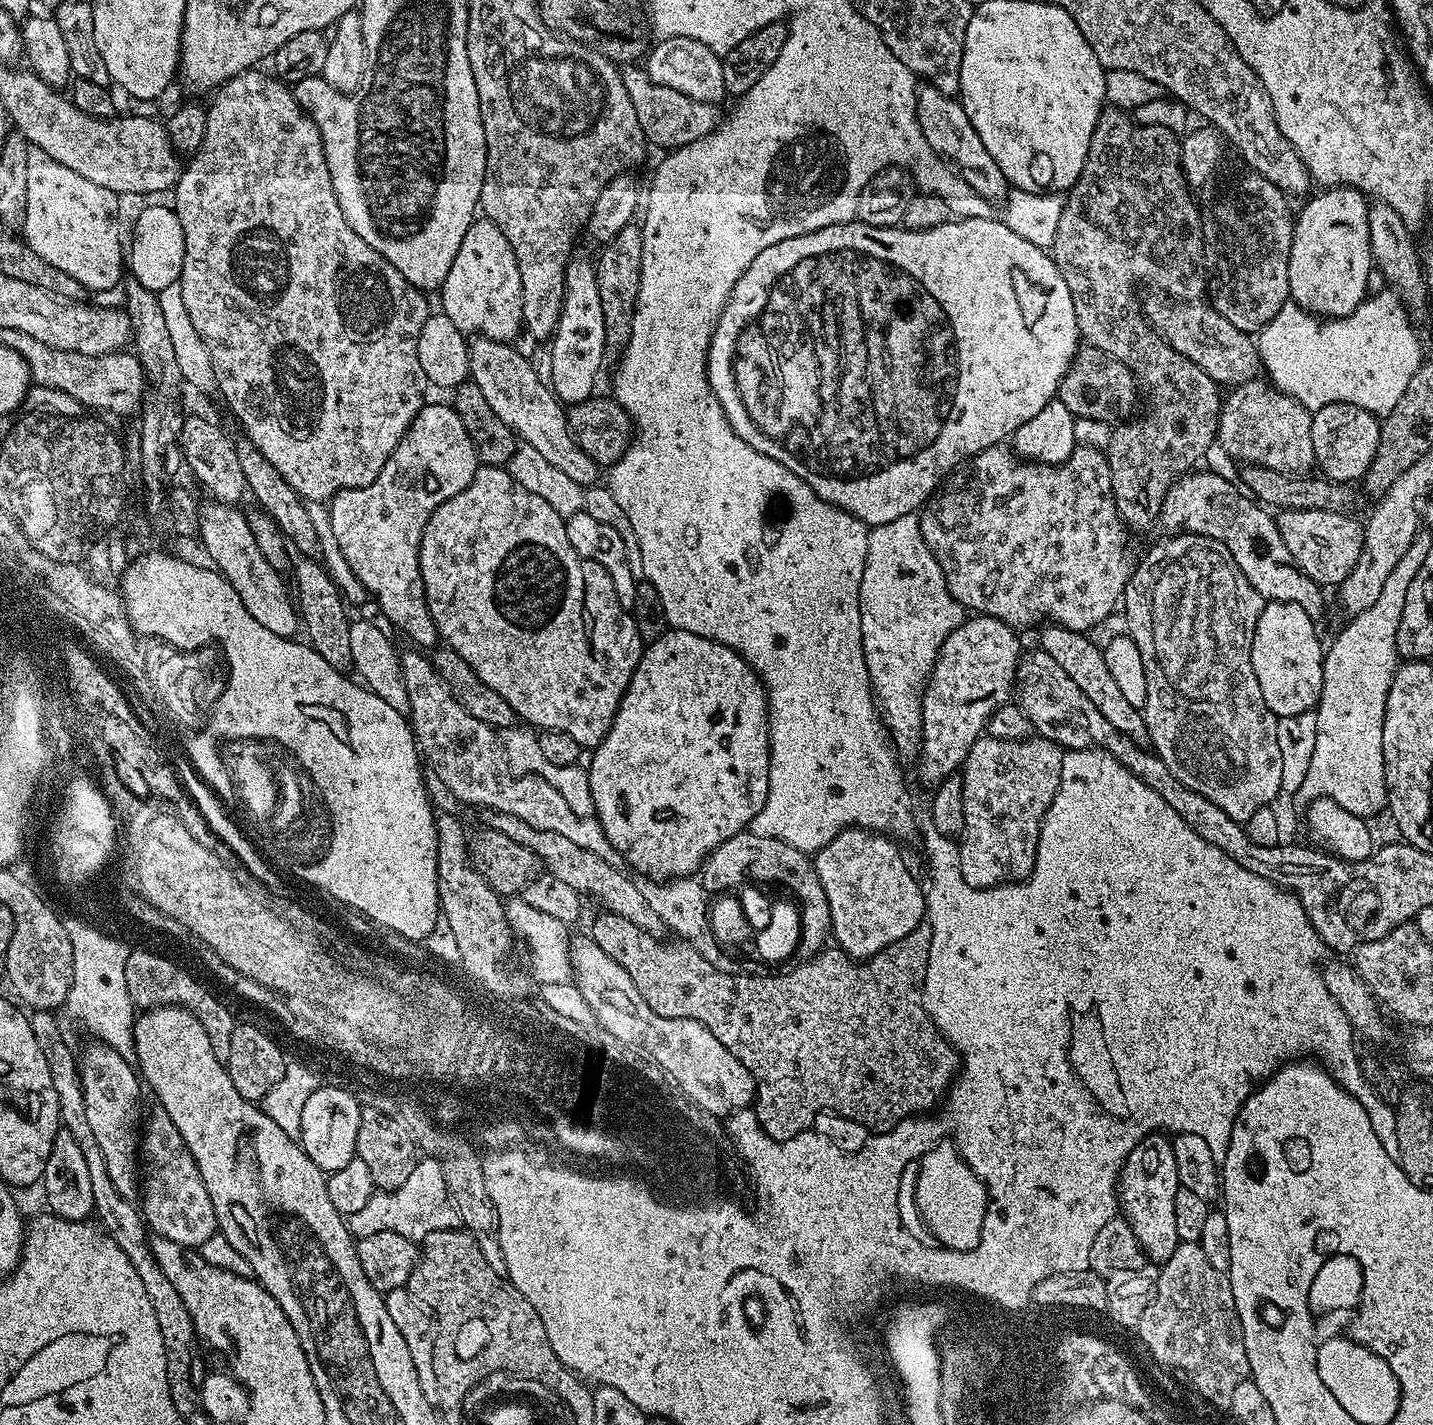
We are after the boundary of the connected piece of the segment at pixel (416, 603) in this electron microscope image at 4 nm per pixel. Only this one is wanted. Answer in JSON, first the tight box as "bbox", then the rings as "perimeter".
{"bbox":[330,403,478,650],"perimeter":[[[425,403],[408,432],[401,438],[394,454],[382,466],[378,478],[370,482],[370,486],[347,488],[333,496],[330,501],[330,522],[334,526],[334,534],[338,538],[338,547],[350,562],[350,570],[366,586],[369,597],[380,607],[380,612],[400,632],[405,632],[420,650],[432,650],[437,647],[438,637],[434,618],[430,618],[430,606],[426,602],[426,590],[422,586],[422,572],[418,562],[420,553],[420,535],[424,523],[434,514],[434,510],[442,502],[454,498],[474,478],[478,461],[474,442],[470,442],[470,434],[466,434],[466,426],[462,426],[462,418],[458,418],[451,403]]]}

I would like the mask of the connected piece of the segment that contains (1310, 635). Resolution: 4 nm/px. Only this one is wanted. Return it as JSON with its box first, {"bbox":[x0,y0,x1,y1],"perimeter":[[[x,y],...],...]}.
{"bbox":[1250,600,1326,717],"perimeter":[[[1277,600],[1267,601],[1258,618],[1250,658],[1262,698],[1266,698],[1266,706],[1270,706],[1277,717],[1310,712],[1320,703],[1326,648],[1323,643],[1320,645],[1316,624],[1317,621],[1306,614],[1302,606]]]}

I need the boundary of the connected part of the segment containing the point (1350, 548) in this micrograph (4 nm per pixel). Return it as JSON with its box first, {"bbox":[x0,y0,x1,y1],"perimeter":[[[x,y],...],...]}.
{"bbox":[1276,510,1364,586],"perimeter":[[[1330,510],[1281,511],[1276,516],[1278,534],[1286,542],[1292,561],[1298,565],[1313,582],[1321,586],[1339,586],[1354,570],[1364,544],[1364,524],[1355,520],[1355,515]]]}

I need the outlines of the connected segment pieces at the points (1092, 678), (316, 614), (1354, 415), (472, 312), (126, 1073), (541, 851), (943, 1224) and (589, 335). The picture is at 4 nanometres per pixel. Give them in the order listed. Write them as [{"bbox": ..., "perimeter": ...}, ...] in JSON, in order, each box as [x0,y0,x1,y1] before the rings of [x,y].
[{"bbox":[1039,622,1148,746],"perimeter":[[[1048,622],[1040,630],[1039,651],[1050,654],[1050,658],[1054,658],[1054,662],[1058,662],[1058,666],[1062,666],[1062,670],[1066,670],[1070,678],[1074,678],[1078,690],[1082,690],[1082,694],[1086,694],[1086,698],[1090,698],[1090,702],[1094,702],[1094,706],[1102,710],[1102,718],[1106,718],[1106,722],[1110,722],[1114,730],[1133,740],[1137,746],[1147,745],[1148,727],[1144,721],[1144,713],[1141,709],[1130,706],[1120,687],[1115,684],[1109,668],[1106,667],[1103,647],[1099,643],[1096,645],[1091,640],[1091,635],[1064,628],[1061,624]]]},{"bbox":[292,558,351,670],"perimeter":[[[312,558],[297,560],[296,569],[293,570],[292,576],[296,579],[294,592],[298,597],[300,619],[306,632],[308,628],[307,643],[311,644],[315,652],[322,654],[322,658],[326,658],[326,662],[330,662],[330,666],[341,670],[351,669],[350,615],[348,616],[347,610],[349,611],[349,609],[346,607],[346,601],[336,591],[334,582],[324,568],[323,563]]]},{"bbox":[1312,404,1380,484],"perimeter":[[[1327,404],[1315,409],[1312,434],[1316,443],[1315,467],[1337,484],[1363,481],[1375,456],[1379,454],[1380,425],[1378,417],[1362,410],[1362,406]]]},{"bbox":[438,218,522,342],"perimeter":[[[487,218],[472,221],[470,230],[466,230],[466,238],[462,238],[462,246],[458,246],[458,254],[454,254],[454,262],[450,266],[450,274],[446,274],[444,283],[438,289],[439,307],[444,316],[458,326],[465,334],[479,334],[486,339],[512,342],[522,332],[522,278],[518,274],[518,262],[514,258],[514,250],[510,242],[506,242],[506,234],[494,226]]]},{"bbox":[79,1042,142,1201],"perimeter":[[[92,1042],[84,1052],[81,1053],[79,1059],[80,1066],[80,1082],[83,1088],[83,1102],[86,1104],[86,1118],[88,1118],[90,1130],[94,1133],[94,1138],[98,1141],[98,1146],[102,1149],[102,1156],[106,1159],[106,1170],[107,1174],[110,1175],[110,1180],[114,1184],[114,1188],[118,1190],[120,1196],[126,1197],[128,1200],[133,1201],[140,1192],[140,1165],[139,1165],[139,1143],[141,1141],[142,1131],[142,1112],[140,1114],[140,1088],[142,1092],[142,1084],[139,1079],[139,1075],[135,1070],[135,1067],[129,1062],[129,1059],[120,1052],[114,1051],[108,1044],[102,1044],[99,1042]]]},{"bbox":[487,811,666,936],"perimeter":[[[489,811],[487,816],[487,827],[506,834],[506,838],[514,838],[514,842],[526,846],[526,850],[534,850],[541,865],[552,872],[554,878],[574,886],[574,890],[578,890],[585,897],[593,896],[602,904],[600,906],[603,909],[626,918],[626,922],[634,922],[638,930],[646,930],[652,936],[665,935],[666,929],[662,918],[654,914],[654,909],[646,902],[646,898],[642,898],[642,890],[638,890],[636,880],[626,876],[621,871],[623,870],[621,867],[610,862],[602,862],[598,854],[590,854],[590,850],[582,850],[582,846],[570,842],[570,838],[565,838],[562,834],[554,834],[550,830],[534,830],[534,826],[526,826],[522,818],[514,818],[510,814],[494,811]]]},{"bbox":[920,1142,988,1254],"perimeter":[[[950,1142],[938,1146],[937,1152],[927,1155],[924,1161],[924,1178],[920,1178],[922,1202],[930,1204],[932,1228],[924,1230],[924,1240],[932,1240],[940,1252],[970,1254],[980,1249],[988,1224],[980,1228],[980,1216],[984,1216],[984,1192],[980,1192],[980,1176],[972,1176],[971,1162],[964,1168],[964,1160],[955,1145]]]},{"bbox":[550,258,608,406],"perimeter":[[[576,258],[569,259],[568,264],[564,267],[564,305],[560,311],[560,321],[556,327],[555,332],[550,337],[550,345],[552,344],[552,380],[550,376],[550,387],[556,393],[557,400],[565,406],[574,403],[580,403],[583,400],[593,395],[594,389],[592,387],[596,384],[596,375],[600,372],[600,367],[604,364],[604,356],[606,357],[606,349],[608,346],[608,339],[606,338],[606,322],[602,318],[602,298],[598,298],[598,282],[596,281],[596,265],[591,259],[576,260]]]}]

